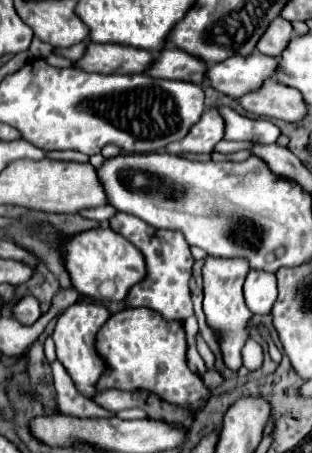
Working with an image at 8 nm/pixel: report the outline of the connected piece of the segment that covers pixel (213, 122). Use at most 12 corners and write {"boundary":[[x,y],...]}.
{"boundary":[[211,108],[167,152],[213,152],[223,116]]}

